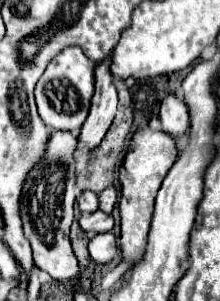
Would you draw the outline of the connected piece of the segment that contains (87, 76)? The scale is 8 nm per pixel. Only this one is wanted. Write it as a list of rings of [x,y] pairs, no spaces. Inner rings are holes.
[[[68,47],[50,61],[44,75],[38,79],[34,93],[38,113],[46,127],[54,131],[78,131],[88,117],[94,93],[94,63],[82,53],[80,47]]]

